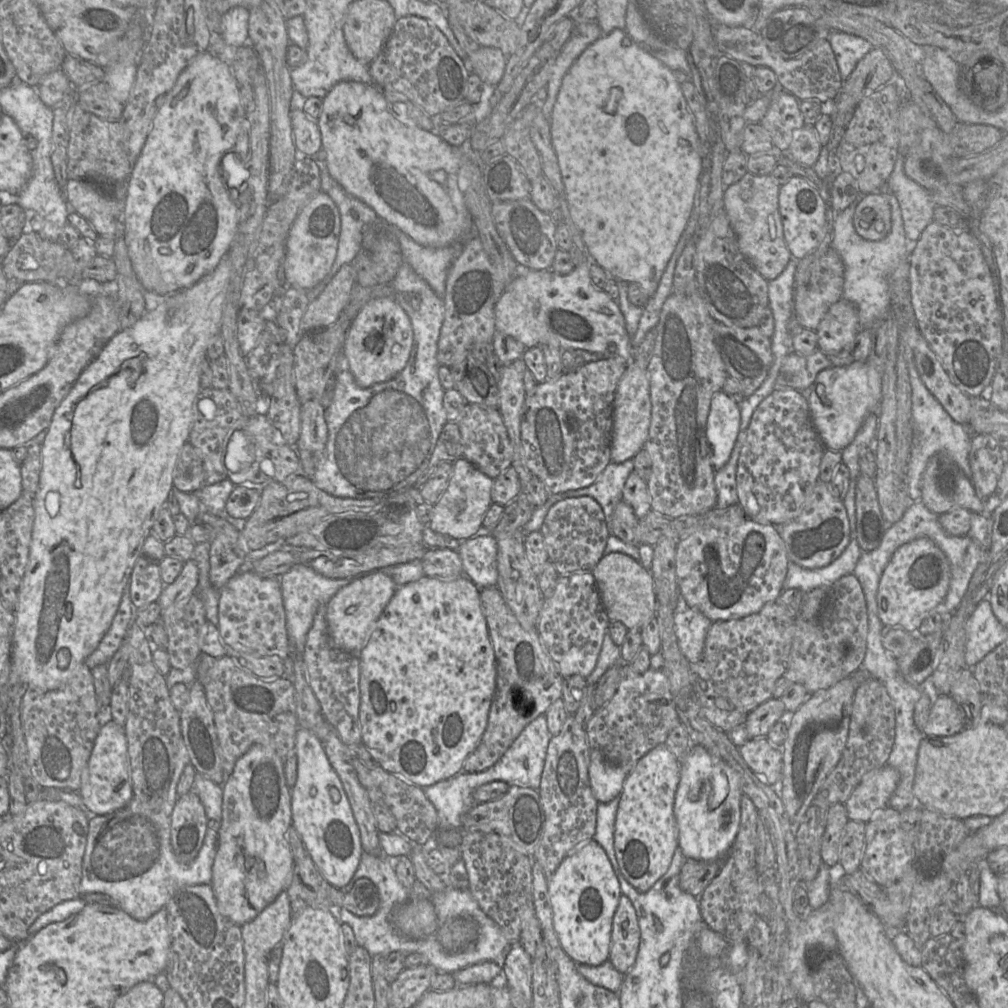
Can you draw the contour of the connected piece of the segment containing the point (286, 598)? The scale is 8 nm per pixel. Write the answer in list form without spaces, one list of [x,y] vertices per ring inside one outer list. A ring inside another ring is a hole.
[[[295,565],[281,576],[280,586],[286,615],[286,627],[292,648],[304,654],[308,633],[319,606],[328,604],[330,599],[353,579],[327,578],[308,565]]]

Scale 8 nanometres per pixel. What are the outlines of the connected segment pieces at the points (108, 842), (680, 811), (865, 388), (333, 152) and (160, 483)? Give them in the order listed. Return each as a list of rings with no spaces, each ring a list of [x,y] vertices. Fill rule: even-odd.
[[[179,741],[176,753],[176,766],[165,801],[157,808],[150,809],[139,800],[132,800],[123,808],[106,815],[91,815],[87,844],[82,861],[82,878],[79,893],[103,893],[124,912],[138,921],[146,921],[165,907],[176,889],[182,886],[210,884],[212,867],[218,849],[218,833],[207,829],[203,845],[198,856],[191,864],[181,864],[175,857],[171,845],[171,817],[178,800],[177,786],[186,765],[191,763],[184,741]]]
[[[701,745],[692,746],[689,756],[681,766],[681,777],[674,803],[674,816],[678,827],[678,845],[687,859],[724,861],[735,842],[739,830],[741,818],[740,801],[742,796],[738,773],[719,758],[712,756],[705,747]],[[713,767],[720,767],[728,780],[728,794],[716,809],[711,809],[708,802],[712,790]]]
[[[867,362],[825,369],[806,393],[812,424],[825,449],[842,451],[855,438],[865,418],[881,401],[882,373]]]
[[[341,81],[337,83],[323,98],[322,110],[316,122],[321,133],[322,150],[326,153],[324,167],[330,176],[338,182],[349,195],[370,206],[387,227],[400,230],[418,244],[433,248],[446,247],[466,236],[474,229],[473,218],[466,207],[463,194],[457,184],[462,156],[469,155],[467,145],[462,148],[453,147],[445,142],[436,131],[426,131],[417,126],[406,126],[399,122],[389,111],[382,87],[377,84],[367,85],[355,81]]]
[[[224,256],[218,266],[207,276],[202,278],[193,286],[178,291],[174,294],[164,295],[164,300],[157,305],[156,308],[152,310],[148,310],[133,326],[127,328],[125,330],[117,332],[111,340],[103,347],[100,353],[88,364],[88,366],[82,371],[68,394],[64,397],[61,403],[58,405],[51,419],[51,423],[47,429],[46,437],[41,444],[41,454],[42,454],[42,463],[41,463],[41,472],[40,472],[40,480],[38,491],[34,495],[34,512],[35,518],[32,529],[32,539],[30,544],[30,552],[29,552],[29,560],[26,566],[26,570],[22,579],[20,586],[17,589],[18,592],[18,602],[17,607],[14,611],[15,614],[15,627],[12,638],[12,648],[11,648],[11,668],[19,678],[28,686],[38,691],[49,691],[56,690],[62,688],[66,683],[70,680],[70,678],[74,675],[74,670],[76,667],[79,667],[82,663],[85,662],[86,658],[97,648],[101,639],[104,637],[106,632],[108,631],[113,617],[115,616],[117,609],[119,607],[119,603],[124,591],[124,588],[127,584],[129,584],[130,576],[134,564],[138,557],[142,554],[142,547],[144,541],[148,535],[152,532],[153,523],[161,510],[164,507],[164,502],[166,501],[168,495],[173,492],[173,477],[174,471],[179,459],[179,455],[182,447],[189,440],[189,434],[193,423],[193,403],[201,390],[200,385],[200,365],[204,358],[207,356],[207,347],[213,336],[220,332],[222,314],[224,303],[230,288],[230,284],[232,281],[232,265],[228,256]],[[61,649],[68,649],[70,651],[71,659],[69,665],[65,669],[60,669],[58,667],[57,654]]]

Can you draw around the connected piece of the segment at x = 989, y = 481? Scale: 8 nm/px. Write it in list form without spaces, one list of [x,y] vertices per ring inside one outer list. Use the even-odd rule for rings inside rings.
[[[973,434],[969,452],[972,485],[982,499],[994,494],[1006,462],[1006,453],[989,435]]]

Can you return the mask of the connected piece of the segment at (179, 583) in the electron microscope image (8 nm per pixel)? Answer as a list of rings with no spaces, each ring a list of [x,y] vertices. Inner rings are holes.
[[[191,558],[184,563],[184,566],[178,575],[178,577],[171,583],[166,584],[157,600],[160,608],[161,608],[161,621],[162,621],[162,612],[166,610],[168,607],[181,601],[182,599],[192,595],[195,593],[196,587],[198,584],[198,567],[195,561]]]

